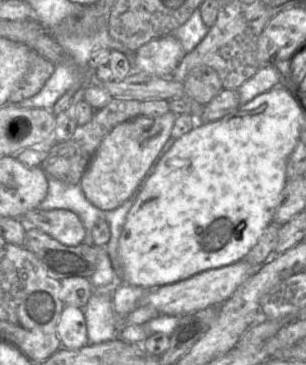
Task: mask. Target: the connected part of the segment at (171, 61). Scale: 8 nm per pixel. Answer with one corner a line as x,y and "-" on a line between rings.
166,35
143,44
135,52
133,72
153,74
172,78
185,52
181,42
174,35

